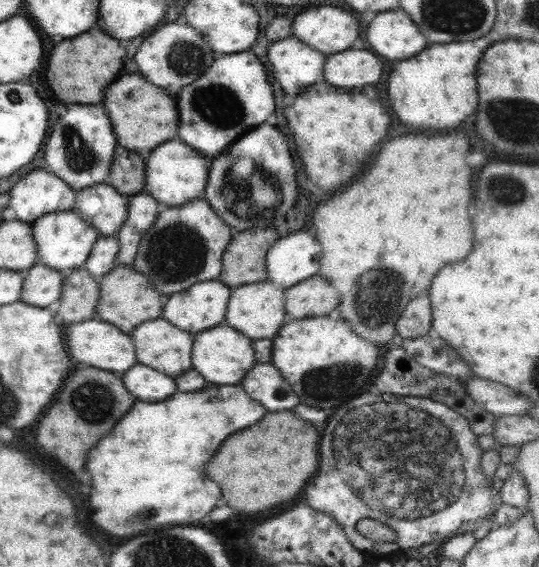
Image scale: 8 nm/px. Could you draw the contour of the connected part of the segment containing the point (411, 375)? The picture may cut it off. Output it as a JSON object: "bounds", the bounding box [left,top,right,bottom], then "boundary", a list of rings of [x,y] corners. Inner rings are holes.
{"bounds":[370,342,495,437],"boundary":[[[392,342],[387,343],[387,346],[385,346],[385,354],[382,356],[383,368],[379,370],[379,373],[375,374],[375,378],[370,383],[374,390],[392,395],[421,397],[429,401],[435,400],[435,402],[444,404],[447,408],[462,416],[468,422],[470,431],[475,433],[475,436],[479,437],[483,436],[483,434],[492,434],[495,416],[485,412],[480,406],[477,406],[466,395],[463,385],[459,383],[457,378],[437,373],[417,364],[410,356],[407,356],[407,353],[401,346],[398,347]]]}

